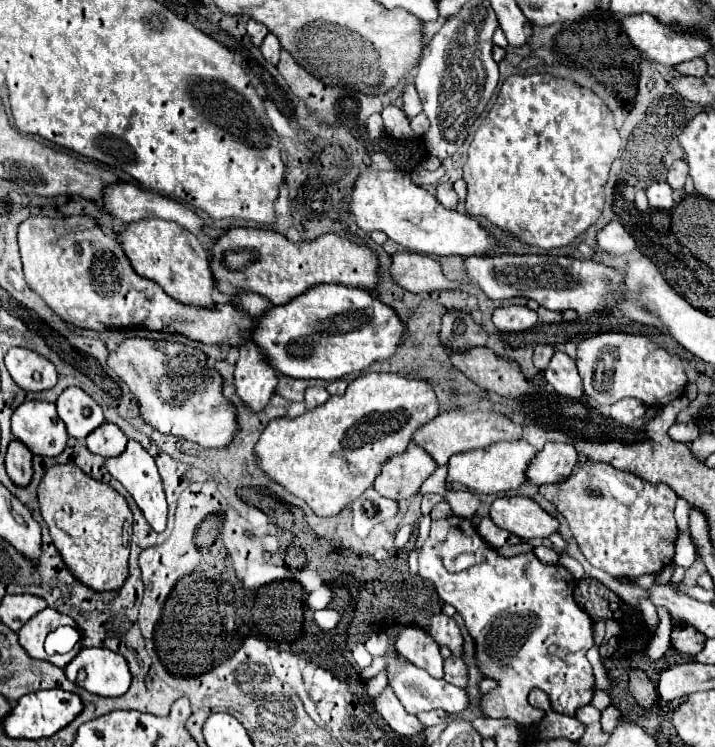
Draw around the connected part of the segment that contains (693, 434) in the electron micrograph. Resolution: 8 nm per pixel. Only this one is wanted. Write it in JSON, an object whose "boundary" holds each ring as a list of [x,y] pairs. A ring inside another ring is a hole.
{"boundary":[[[673,424],[669,428],[669,436],[673,440],[677,440],[677,442],[689,444],[689,442],[693,442],[699,436],[699,428],[695,424]]]}

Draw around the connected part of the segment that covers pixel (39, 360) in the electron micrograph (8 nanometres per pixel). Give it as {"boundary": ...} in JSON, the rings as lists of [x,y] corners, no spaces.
{"boundary":[[[9,348],[5,366],[23,390],[49,390],[57,384],[55,366],[27,348]]]}

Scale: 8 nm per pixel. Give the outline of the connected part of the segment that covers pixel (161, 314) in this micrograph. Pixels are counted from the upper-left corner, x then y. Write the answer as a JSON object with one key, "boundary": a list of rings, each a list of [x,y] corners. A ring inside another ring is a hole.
{"boundary":[[[31,216],[19,224],[17,240],[29,288],[73,326],[91,330],[143,326],[149,330],[181,332],[191,340],[201,340],[205,344],[231,346],[239,346],[249,332],[251,320],[231,302],[215,304],[211,310],[185,306],[167,296],[157,282],[139,276],[117,236],[103,234],[93,216]]]}

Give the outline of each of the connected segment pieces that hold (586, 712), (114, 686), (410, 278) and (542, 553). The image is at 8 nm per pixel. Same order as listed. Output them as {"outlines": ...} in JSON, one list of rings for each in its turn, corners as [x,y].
{"outlines":[[[[591,704],[579,708],[577,714],[575,714],[575,718],[577,718],[579,722],[583,722],[585,726],[587,726],[587,724],[593,724],[593,722],[599,722],[599,716],[601,716],[601,712],[599,712],[595,706],[591,706]]],[[[83,648],[65,668],[71,682],[77,682],[79,668],[85,668],[87,672],[81,686],[91,694],[121,696],[131,686],[131,672],[125,658],[107,648]]],[[[399,252],[393,256],[391,274],[409,292],[435,292],[453,288],[441,270],[441,264],[425,254]]],[[[537,546],[533,550],[537,554],[537,558],[545,564],[557,564],[559,562],[559,554],[553,550],[553,548],[547,548],[547,546]]]]}

